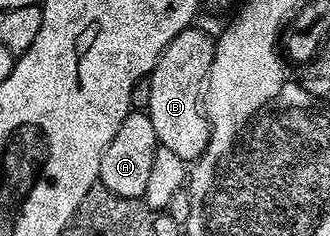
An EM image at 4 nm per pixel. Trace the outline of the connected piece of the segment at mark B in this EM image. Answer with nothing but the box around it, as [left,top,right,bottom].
[147,28,214,160]

